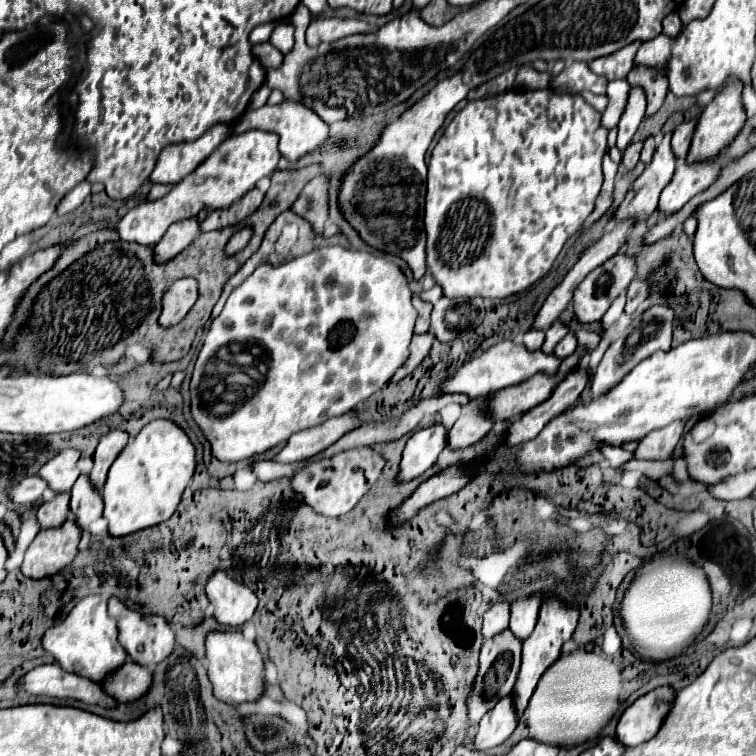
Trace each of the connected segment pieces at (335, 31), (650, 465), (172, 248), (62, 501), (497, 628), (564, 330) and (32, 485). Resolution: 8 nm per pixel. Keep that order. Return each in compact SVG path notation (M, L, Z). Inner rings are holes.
M313 19L307 27L307 45L317 47L319 43L333 43L349 35L357 33L371 33L375 31L369 23L361 19Z
M667 459L667 461L629 461L623 465L621 473L627 473L627 471L641 471L641 475L649 477L649 479L659 479L663 475L671 475L673 471L673 465L675 465L675 459Z
M195 217L173 223L169 227L169 231L165 233L165 237L161 239L161 243L155 247L155 263L161 265L161 263L167 263L173 257L177 257L179 251L187 249L193 243L197 231L199 231L199 225L197 225Z
M57 493L51 501L43 501L37 509L37 521L41 529L59 527L69 513L69 493Z
M497 601L485 615L483 615L483 637L493 637L509 627L509 603Z
M555 321L549 329L547 329L547 333L545 333L545 343L543 343L543 351L545 353L553 353L553 349L555 349L555 345L565 337L569 333L569 327L567 325L563 325L561 321Z
M25 477L23 481L19 481L19 485L11 485L11 489L5 489L5 493L9 495L9 499L13 503L27 505L27 503L39 501L43 489L47 489L47 483L43 479L39 479L39 477Z

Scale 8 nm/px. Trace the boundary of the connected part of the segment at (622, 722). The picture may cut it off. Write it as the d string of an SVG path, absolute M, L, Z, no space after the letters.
M657 687L639 697L621 715L614 737L625 747L637 747L655 737L673 701L671 687Z

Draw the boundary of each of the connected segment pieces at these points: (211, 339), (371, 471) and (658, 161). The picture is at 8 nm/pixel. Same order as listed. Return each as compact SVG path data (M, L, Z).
M331 245L331 247L319 247L307 255L295 257L281 265L257 267L239 287L235 287L235 291L229 295L223 311L219 313L219 317L213 319L209 333L205 337L205 343L195 361L195 369L193 369L193 377L191 377L191 415L193 415L193 421L205 433L205 437L211 445L211 455L223 463L237 463L237 461L249 459L253 455L265 453L265 451L277 447L279 443L285 443L293 433L297 433L301 429L315 427L331 417L337 417L337 415L343 415L343 413L355 409L355 405L369 399L375 391L379 391L383 385L387 385L387 381L393 377L393 373L407 361L415 319L417 319L417 311L411 305L411 289L407 285L407 277L395 263L387 261L381 255L345 249L341 245Z
M379 447L347 449L333 457L307 463L299 471L295 471L291 477L291 489L315 513L325 517L341 517L349 513L369 493L369 489L381 477L383 467L385 467L385 459Z
M665 133L661 143L657 145L657 151L653 155L653 161L641 177L633 183L629 189L625 201L619 205L619 209L613 215L613 221L623 221L631 217L643 217L657 209L657 201L661 191L669 185L675 173L675 155L671 151L671 133Z

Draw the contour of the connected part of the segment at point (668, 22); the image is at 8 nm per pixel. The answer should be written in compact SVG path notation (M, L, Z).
M673 11L671 15L667 15L667 17L665 17L665 21L663 21L663 33L665 33L665 35L669 35L669 37L673 37L673 39L679 35L681 27L683 27L683 23L681 23L681 19L679 19L677 11Z

